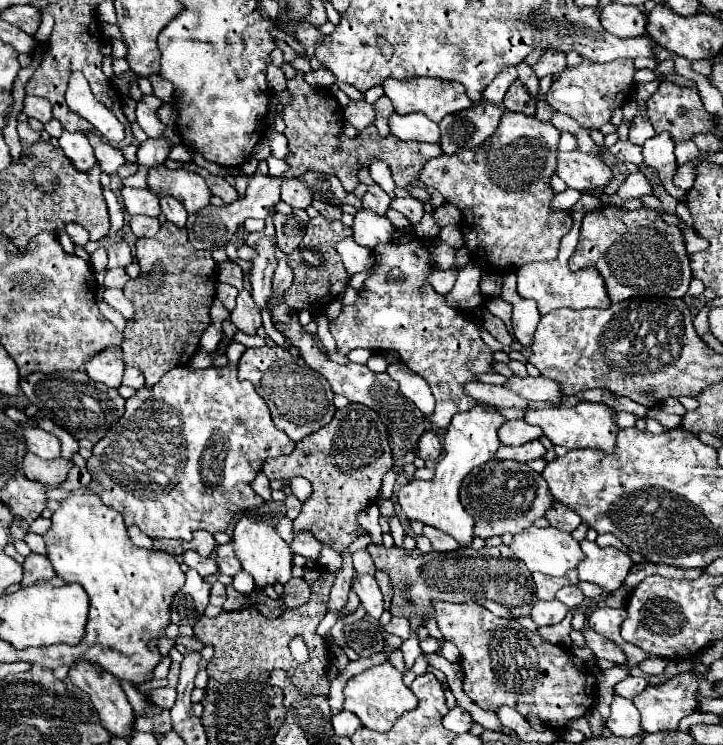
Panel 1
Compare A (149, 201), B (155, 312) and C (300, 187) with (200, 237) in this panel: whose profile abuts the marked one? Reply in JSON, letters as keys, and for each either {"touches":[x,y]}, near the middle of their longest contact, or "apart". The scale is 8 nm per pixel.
{"A":"apart","B":{"touches":[192,244]},"C":{"touches":[279,190]}}

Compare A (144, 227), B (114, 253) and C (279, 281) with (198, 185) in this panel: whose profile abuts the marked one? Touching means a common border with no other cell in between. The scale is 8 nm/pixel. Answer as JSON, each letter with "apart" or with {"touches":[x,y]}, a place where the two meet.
{"A":"apart","B":"apart","C":"apart"}

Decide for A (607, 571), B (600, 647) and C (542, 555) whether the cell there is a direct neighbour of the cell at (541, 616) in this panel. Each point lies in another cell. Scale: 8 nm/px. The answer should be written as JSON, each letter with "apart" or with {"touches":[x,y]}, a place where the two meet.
{"A":"apart","B":"apart","C":"apart"}

